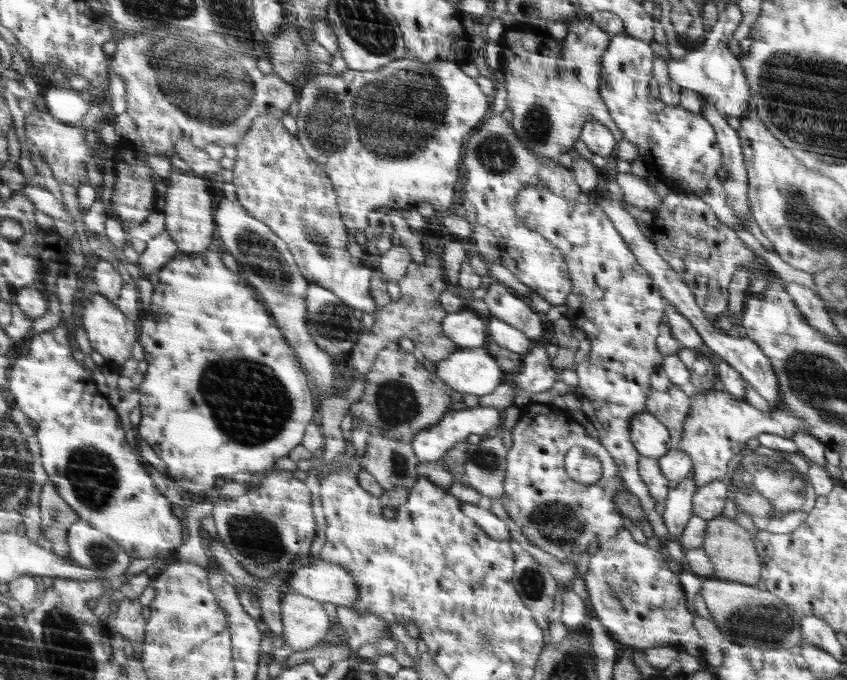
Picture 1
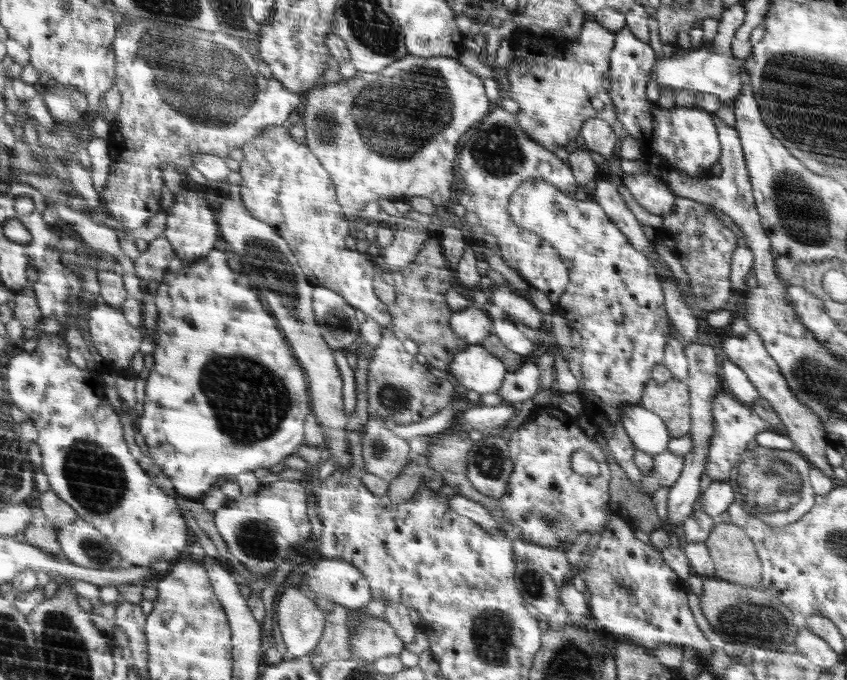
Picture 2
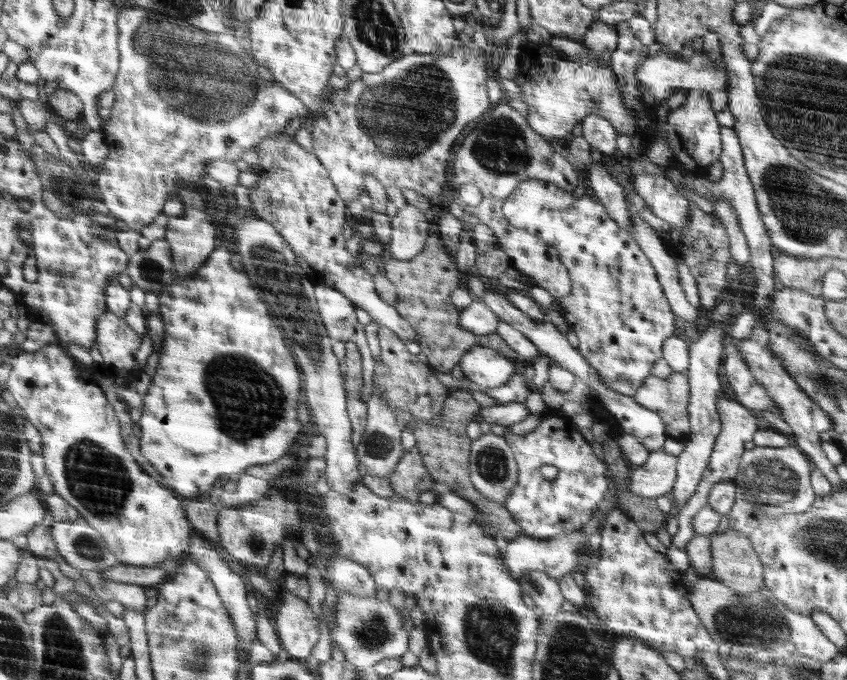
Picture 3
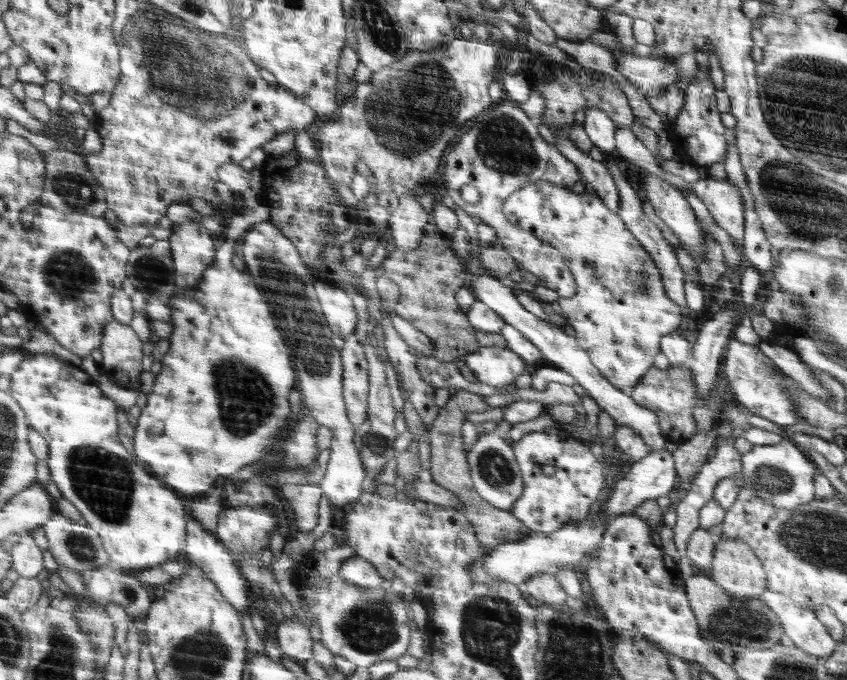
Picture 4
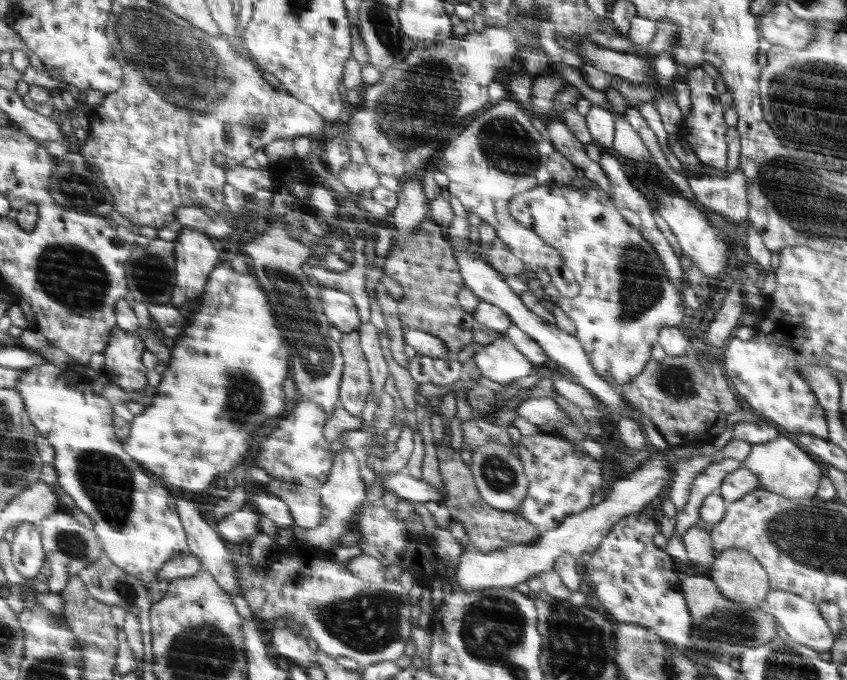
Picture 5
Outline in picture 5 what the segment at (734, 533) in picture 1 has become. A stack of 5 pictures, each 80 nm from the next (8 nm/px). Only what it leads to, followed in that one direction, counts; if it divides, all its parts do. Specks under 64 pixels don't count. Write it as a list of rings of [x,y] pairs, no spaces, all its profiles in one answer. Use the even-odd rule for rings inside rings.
[[[738,548],[722,550],[711,564],[709,577],[726,598],[755,609],[764,608],[766,593],[771,589],[764,567],[750,552]]]

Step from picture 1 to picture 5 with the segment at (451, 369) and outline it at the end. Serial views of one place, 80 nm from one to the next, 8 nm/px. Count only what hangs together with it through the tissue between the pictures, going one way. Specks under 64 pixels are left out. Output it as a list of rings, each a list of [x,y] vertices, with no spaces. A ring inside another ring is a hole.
[[[509,338],[495,340],[473,356],[480,374],[496,383],[508,384],[529,377],[537,367]]]

